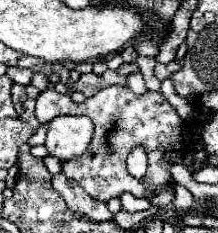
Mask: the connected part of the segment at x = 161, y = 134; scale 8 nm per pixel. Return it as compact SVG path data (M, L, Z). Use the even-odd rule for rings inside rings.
M107 87L93 97L87 97L83 103L73 103L69 95L59 95L55 89L39 93L35 105L35 117L39 119L39 123L49 123L57 115L87 115L95 123L95 135L89 149L79 159L65 161L61 165L61 171L65 177L79 183L91 197L97 197L97 201L109 201L125 191L133 193L135 197L151 199L153 195L157 195L159 187L173 183L169 171L171 163L165 159L167 151L173 153L189 149L195 141L201 139L201 121L193 125L181 121L181 117L177 117L177 111L169 105L169 101L165 101L159 91L145 91L143 95L135 95L129 87ZM137 145L143 145L149 157L147 175L143 179L135 179L125 169L125 159Z

